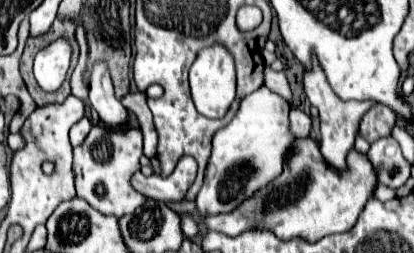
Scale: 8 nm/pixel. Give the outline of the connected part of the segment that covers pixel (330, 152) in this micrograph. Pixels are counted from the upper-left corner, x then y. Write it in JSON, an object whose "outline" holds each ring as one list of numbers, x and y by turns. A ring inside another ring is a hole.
{"outline":[[312,55,312,69,304,71,304,93,308,97,308,101,318,109,320,113,320,151,324,155,324,159,328,161,330,167,344,171,346,169,346,155,348,151,354,147,356,135,358,135,358,123,362,119,362,115,374,105,370,101,342,101,338,95,334,95,334,91,330,89,324,71,320,69,316,57]]}

